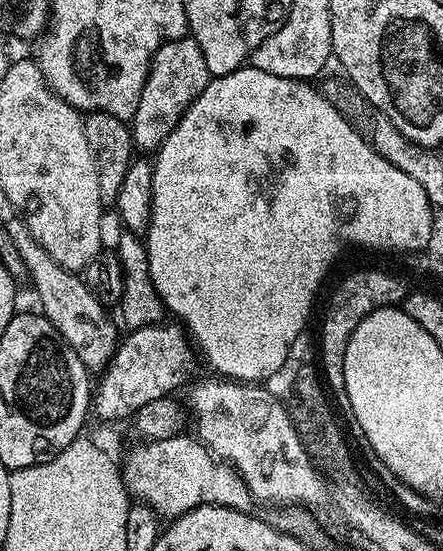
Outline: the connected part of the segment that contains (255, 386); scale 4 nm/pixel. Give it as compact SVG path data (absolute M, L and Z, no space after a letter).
M226 378L203 380L191 388L187 396L187 404L195 415L194 435L220 460L231 465L245 482L252 497L263 504L279 504L275 506L309 506L319 504L327 496L328 489L316 480L315 472L307 457L303 455L305 440L299 437L287 408L259 382L236 382Z

